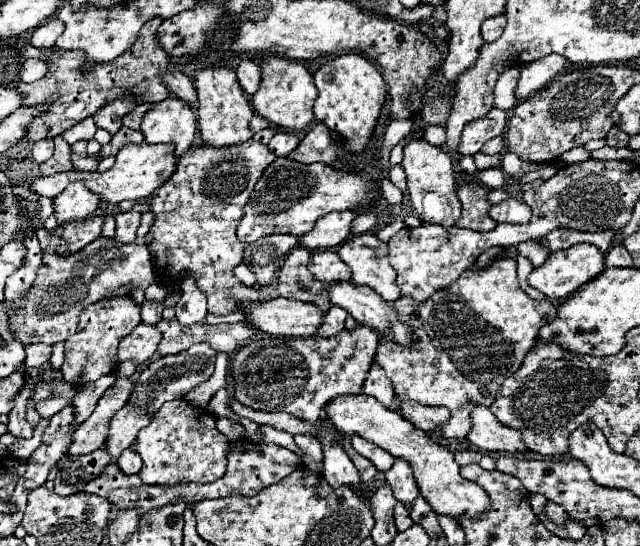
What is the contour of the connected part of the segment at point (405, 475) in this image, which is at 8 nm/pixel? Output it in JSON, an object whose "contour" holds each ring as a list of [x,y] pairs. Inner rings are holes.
{"contour":[[[395,460],[393,468],[385,472],[385,482],[391,486],[395,498],[405,506],[411,506],[413,498],[419,496],[419,488],[413,480],[411,466],[405,460]]]}

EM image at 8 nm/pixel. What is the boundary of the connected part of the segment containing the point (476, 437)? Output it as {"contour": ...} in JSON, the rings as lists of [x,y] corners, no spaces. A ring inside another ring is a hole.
{"contour":[[[487,406],[473,408],[473,428],[467,434],[467,440],[483,452],[509,452],[509,454],[523,454],[527,446],[521,438],[521,432],[501,424]]]}

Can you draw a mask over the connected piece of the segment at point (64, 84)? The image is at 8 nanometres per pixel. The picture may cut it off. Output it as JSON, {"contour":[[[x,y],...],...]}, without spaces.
{"contour":[[[153,18],[145,22],[137,42],[133,44],[133,48],[129,48],[129,52],[123,52],[123,56],[117,56],[117,60],[111,60],[105,64],[93,64],[89,72],[81,72],[81,64],[85,64],[85,52],[77,52],[77,50],[55,52],[53,48],[37,50],[33,46],[27,46],[25,56],[45,60],[49,72],[39,82],[19,84],[17,88],[25,96],[23,106],[43,108],[43,114],[35,118],[27,130],[33,134],[27,134],[25,138],[33,144],[41,138],[53,138],[57,134],[63,134],[77,122],[93,116],[109,100],[117,100],[117,96],[125,96],[129,92],[133,92],[133,98],[137,100],[137,104],[145,104],[145,102],[153,104],[153,102],[165,100],[169,96],[169,88],[165,88],[161,80],[161,72],[169,68],[169,56],[165,50],[159,48],[159,42],[155,36],[161,22],[163,18]]]}

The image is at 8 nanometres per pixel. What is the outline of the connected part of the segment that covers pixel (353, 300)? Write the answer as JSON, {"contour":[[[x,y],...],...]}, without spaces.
{"contour":[[[339,282],[327,284],[327,290],[331,294],[331,304],[345,308],[353,318],[361,318],[361,324],[371,326],[381,334],[393,334],[395,342],[401,346],[409,346],[415,342],[411,338],[409,326],[401,324],[391,304],[377,296],[377,292],[373,292],[371,288],[359,288],[351,282]]]}

